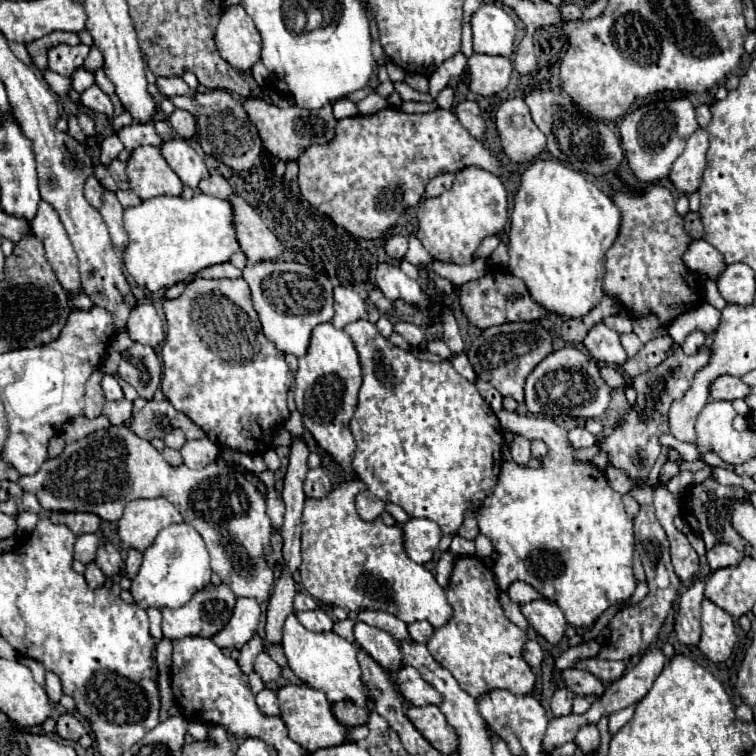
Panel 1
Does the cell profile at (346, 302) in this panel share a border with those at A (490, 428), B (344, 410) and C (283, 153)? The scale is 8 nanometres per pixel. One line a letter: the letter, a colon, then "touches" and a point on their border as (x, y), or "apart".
A: touches (354, 321)
B: touches (335, 326)
C: apart

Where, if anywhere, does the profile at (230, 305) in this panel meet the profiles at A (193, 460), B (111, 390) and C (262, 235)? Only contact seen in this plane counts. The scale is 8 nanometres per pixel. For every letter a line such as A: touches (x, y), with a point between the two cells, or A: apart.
A: touches (212, 441)
B: apart
C: apart

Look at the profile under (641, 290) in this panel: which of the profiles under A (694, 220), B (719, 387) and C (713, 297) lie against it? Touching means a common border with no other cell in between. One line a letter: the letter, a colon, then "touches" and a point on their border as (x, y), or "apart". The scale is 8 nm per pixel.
A: touches (686, 229)
B: apart
C: touches (703, 293)

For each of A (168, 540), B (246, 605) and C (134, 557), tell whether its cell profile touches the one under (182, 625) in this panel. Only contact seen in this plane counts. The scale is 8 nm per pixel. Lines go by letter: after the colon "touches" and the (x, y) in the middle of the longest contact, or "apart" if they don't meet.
A: touches (186, 601)
B: touches (228, 621)
C: apart

